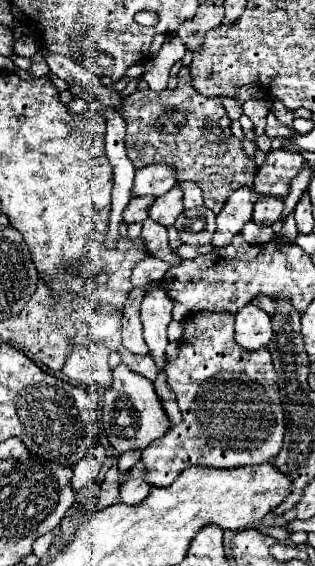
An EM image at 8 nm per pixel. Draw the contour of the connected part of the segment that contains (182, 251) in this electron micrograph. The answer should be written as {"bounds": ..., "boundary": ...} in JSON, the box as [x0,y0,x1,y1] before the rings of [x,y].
{"bounds":[176,244,212,259],"boundary":[[[183,244],[182,247],[176,249],[176,253],[182,257],[182,259],[194,259],[200,255],[205,255],[212,251],[212,245],[204,245],[202,247],[194,247],[192,245]]]}

